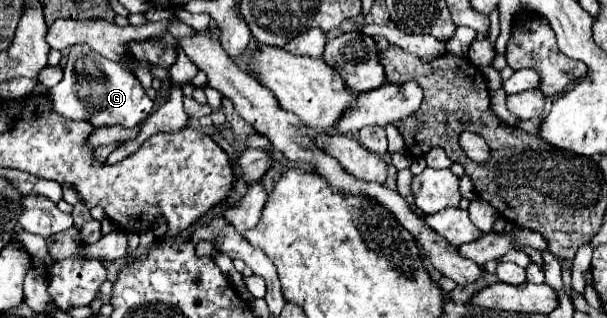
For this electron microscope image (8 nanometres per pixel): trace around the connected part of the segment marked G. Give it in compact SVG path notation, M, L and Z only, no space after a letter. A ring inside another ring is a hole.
M76 43L68 49L68 61L64 69L64 79L52 87L50 101L56 113L66 119L86 119L94 127L120 123L124 127L136 127L142 119L148 117L154 103L146 95L144 87L136 77L122 69L120 63L104 59L96 51L92 51L86 43Z

